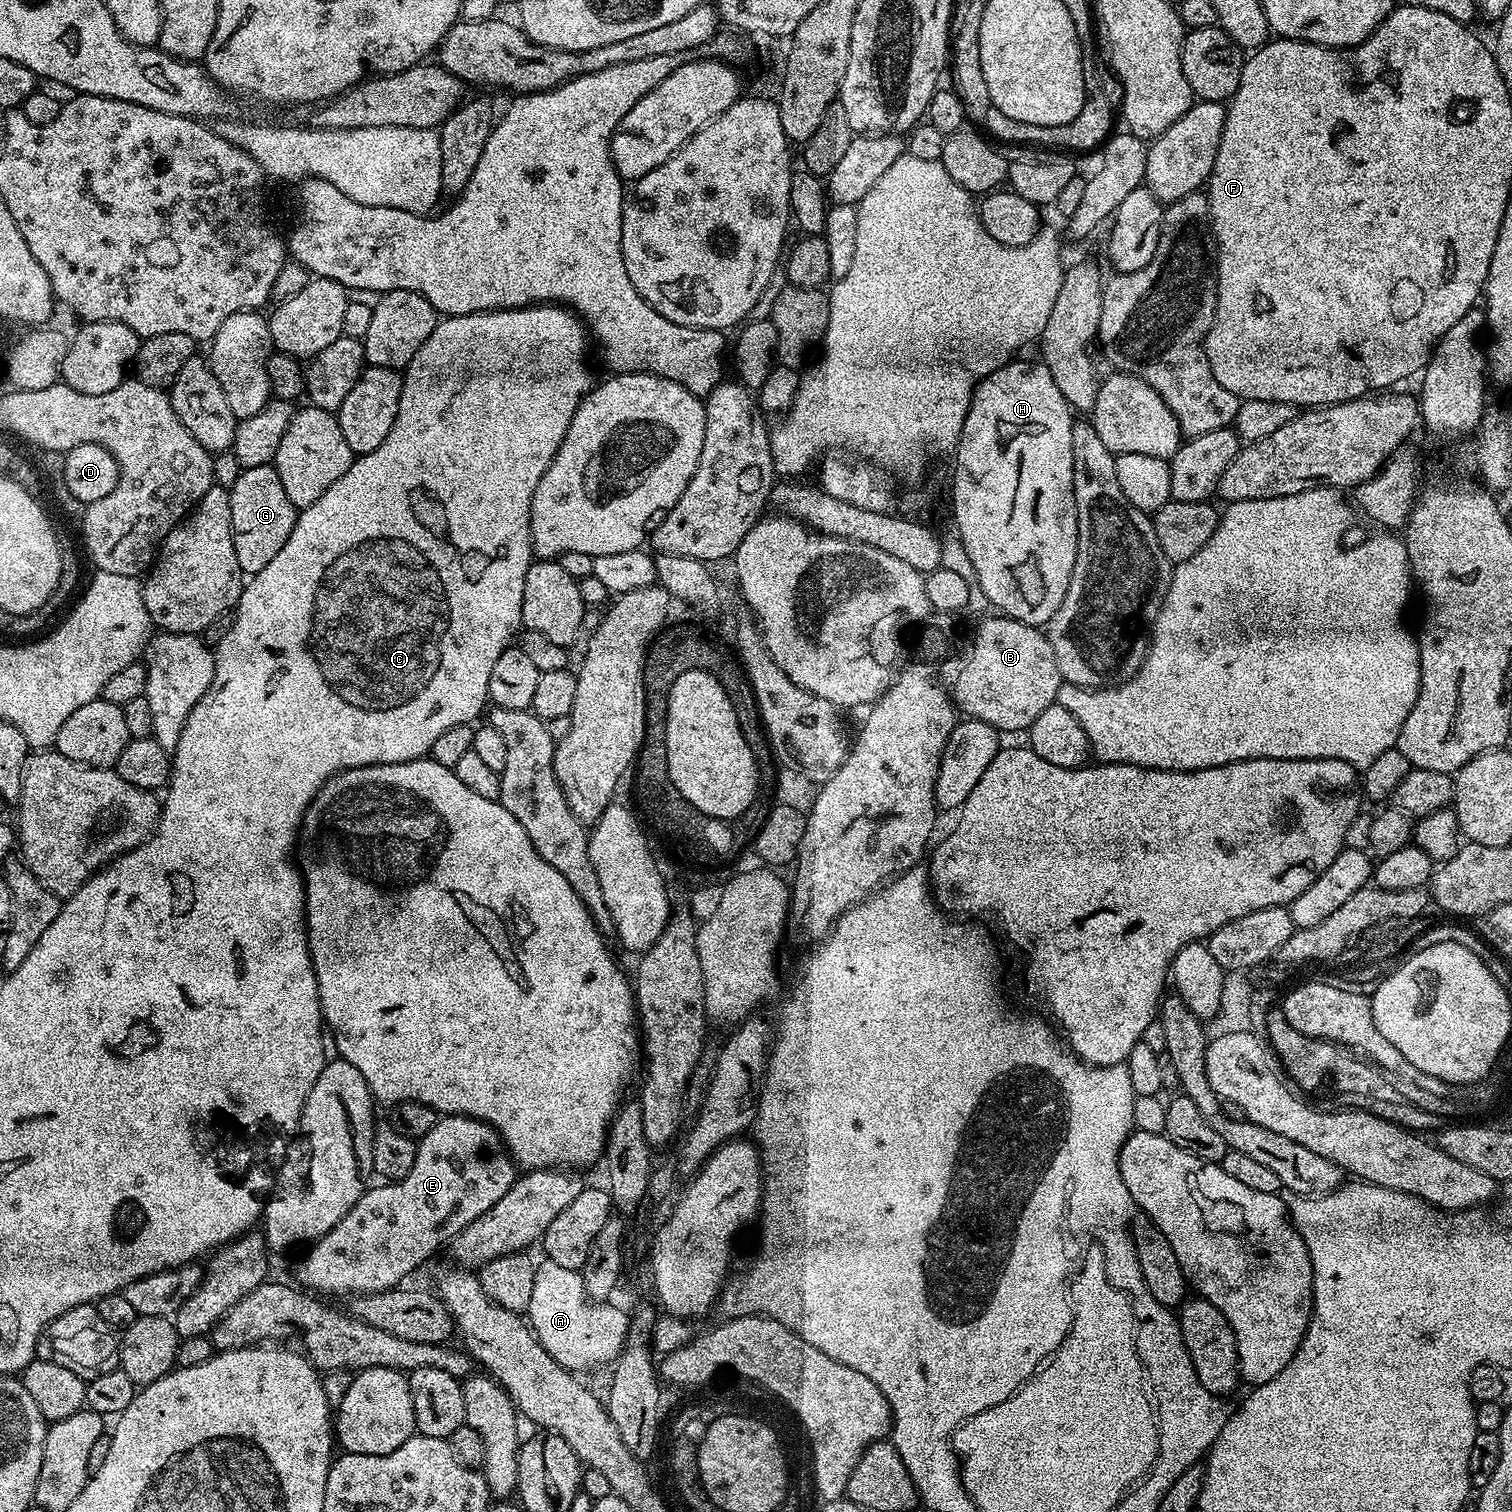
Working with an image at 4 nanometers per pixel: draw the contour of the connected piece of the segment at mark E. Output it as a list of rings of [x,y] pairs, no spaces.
[[[441,1115],[436,1121],[434,1130],[430,1130],[430,1134],[426,1134],[417,1143],[414,1166],[410,1166],[410,1174],[406,1174],[406,1178],[395,1182],[380,1182],[377,1188],[369,1187],[363,1192],[358,1198],[358,1202],[354,1202],[350,1214],[346,1214],[346,1218],[342,1218],[342,1222],[338,1222],[338,1226],[334,1226],[334,1230],[327,1232],[321,1240],[315,1241],[315,1243],[307,1249],[309,1252],[297,1262],[297,1281],[295,1280],[295,1283],[299,1285],[301,1289],[311,1290],[316,1294],[324,1294],[320,1292],[333,1292],[336,1296],[348,1296],[347,1298],[366,1296],[370,1292],[388,1292],[394,1287],[403,1285],[405,1281],[407,1281],[404,1279],[406,1279],[419,1264],[426,1263],[443,1244],[445,1247],[463,1228],[470,1226],[470,1222],[474,1222],[474,1218],[486,1214],[486,1210],[490,1210],[490,1206],[494,1206],[494,1202],[498,1202],[498,1198],[502,1198],[502,1194],[510,1191],[517,1175],[517,1165],[514,1163],[512,1157],[508,1155],[503,1140],[501,1140],[500,1135],[484,1120],[475,1120],[469,1116]]]

